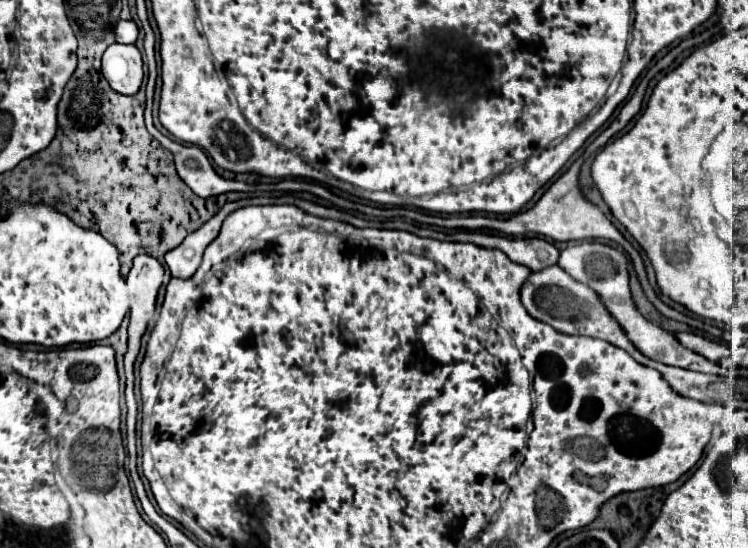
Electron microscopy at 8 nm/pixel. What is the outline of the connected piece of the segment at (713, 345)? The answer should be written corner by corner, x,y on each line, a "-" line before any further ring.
676,333
676,337
678,337
678,341
680,341
684,347
688,347
688,349
692,349
692,351
696,351
696,353
700,353
700,355
704,355
706,359
716,361
716,363
722,361
722,359
726,359
728,353
730,353
730,349
728,349
724,343
706,339
706,337
696,335
696,333

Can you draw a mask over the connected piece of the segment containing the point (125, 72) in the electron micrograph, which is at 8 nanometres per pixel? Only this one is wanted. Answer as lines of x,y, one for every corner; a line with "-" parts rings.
120,43
110,45
102,57
102,73
114,91
122,95
136,95
144,77
138,47

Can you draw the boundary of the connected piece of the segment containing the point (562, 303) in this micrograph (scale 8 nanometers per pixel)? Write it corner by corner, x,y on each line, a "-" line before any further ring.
552,265
542,271
532,273
532,277
522,285
522,303
526,305
528,313
538,317
538,321
552,325
556,331
570,333
570,335
590,335
590,337
610,341
612,345
620,345
620,349
626,349
638,363
646,365
646,355
642,355
634,347
634,343
628,339
622,325
606,309
600,295
594,289
590,289
588,285
574,281
558,265

